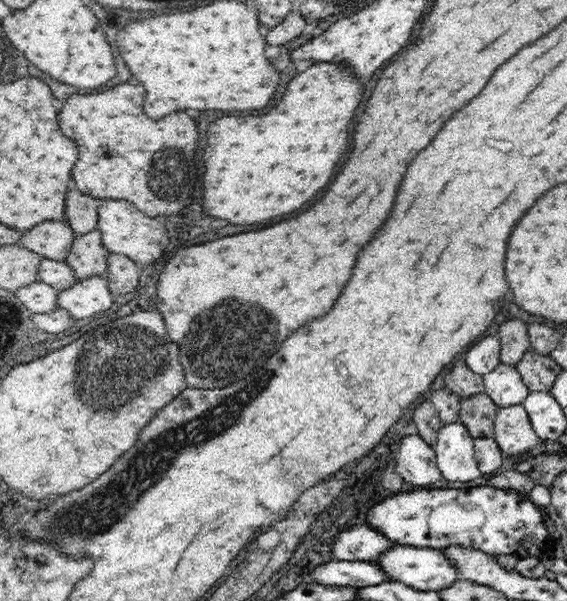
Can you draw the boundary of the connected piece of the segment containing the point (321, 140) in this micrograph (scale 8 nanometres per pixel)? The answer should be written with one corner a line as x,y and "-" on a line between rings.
327,62
313,63
308,70
292,78
286,86
282,100
262,116
224,116
208,126
208,138
204,146
204,164
206,172
202,178
204,206
210,216
228,220
228,224
246,226
258,224
280,214
290,214
300,210
306,202
314,198
334,176
338,162
350,150
350,122
354,110
362,104
362,84
358,78
342,78
338,70
345,68

